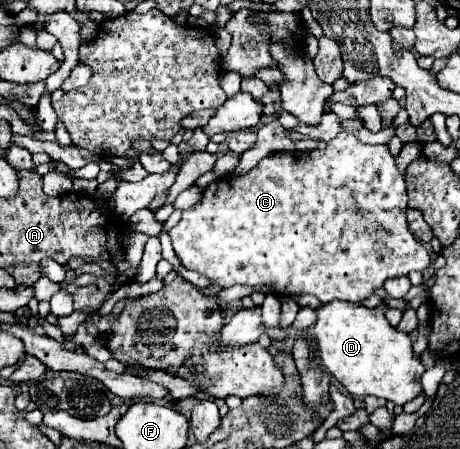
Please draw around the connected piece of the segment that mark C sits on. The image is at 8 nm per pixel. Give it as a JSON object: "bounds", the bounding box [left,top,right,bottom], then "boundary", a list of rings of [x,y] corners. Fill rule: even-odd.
{"bounds":[169,132,431,304],"boundary":[[[339,132],[323,150],[309,150],[309,152],[273,152],[259,160],[259,164],[249,170],[247,174],[227,174],[225,178],[219,178],[211,182],[207,188],[203,188],[203,196],[199,204],[193,208],[183,210],[183,216],[175,228],[169,230],[173,250],[181,264],[187,270],[195,270],[201,276],[209,278],[211,284],[221,286],[223,290],[231,286],[269,286],[273,288],[275,296],[303,296],[311,294],[319,298],[323,304],[333,302],[333,300],[345,300],[353,304],[361,304],[365,298],[369,298],[377,288],[383,288],[385,280],[397,278],[397,276],[407,276],[413,270],[423,272],[431,264],[431,254],[427,252],[427,246],[421,244],[413,232],[409,230],[407,224],[407,184],[403,174],[395,166],[395,156],[389,152],[387,146],[371,146],[363,144],[355,134]]]}

